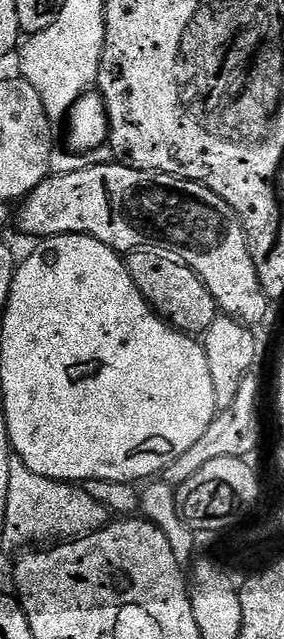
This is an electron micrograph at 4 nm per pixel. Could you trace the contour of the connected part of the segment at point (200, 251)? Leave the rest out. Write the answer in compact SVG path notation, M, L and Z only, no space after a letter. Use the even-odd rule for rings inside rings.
M111 160L103 166L80 168L80 172L50 174L34 191L21 199L18 207L16 226L18 222L19 232L27 234L33 240L55 238L61 234L87 234L119 252L129 252L153 244L155 247L165 248L178 261L196 272L208 292L212 292L212 296L218 301L221 313L229 314L247 324L255 324L266 314L268 299L256 276L256 264L252 264L246 233L236 212L227 202L220 200L216 192L199 182L144 172Z

